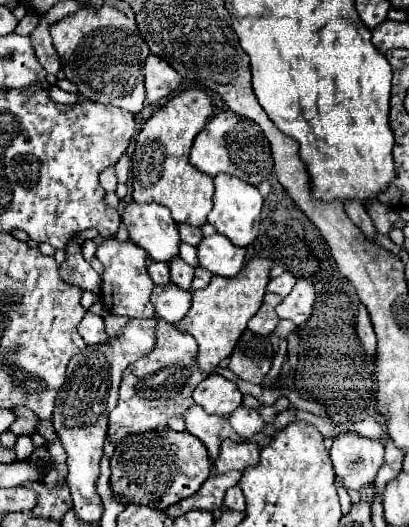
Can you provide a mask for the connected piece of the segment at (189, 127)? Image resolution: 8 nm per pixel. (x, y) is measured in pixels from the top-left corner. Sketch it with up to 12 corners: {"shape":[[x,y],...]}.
{"shape":[[183,89],[135,137],[135,203],[165,205],[201,227],[213,177],[189,163],[213,115],[211,95]]}

